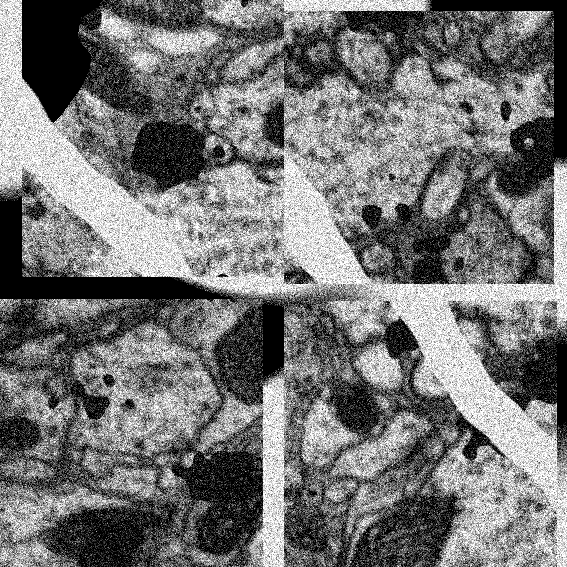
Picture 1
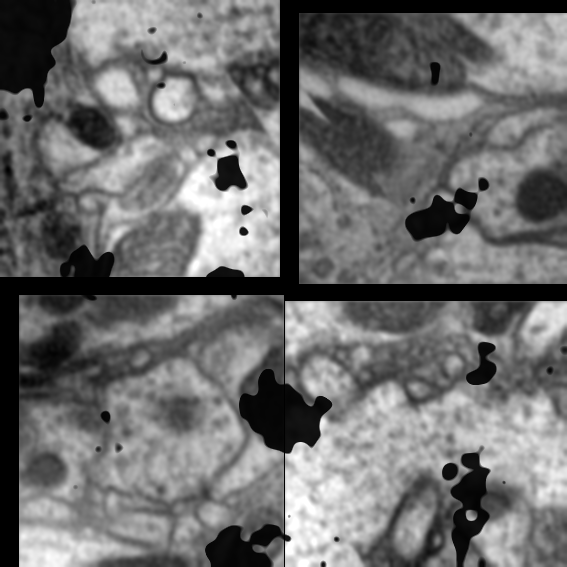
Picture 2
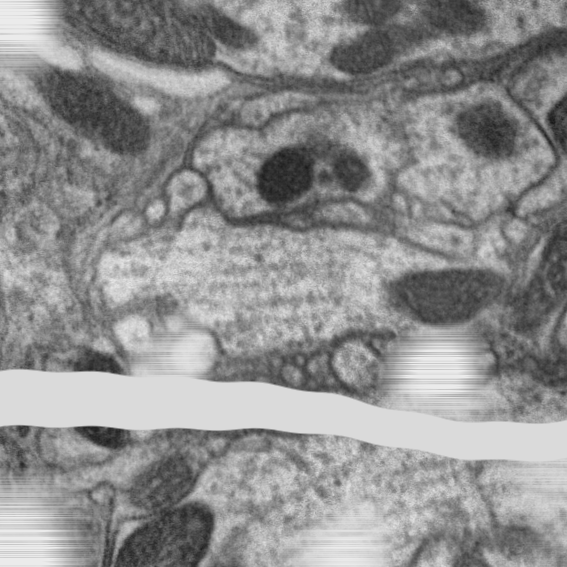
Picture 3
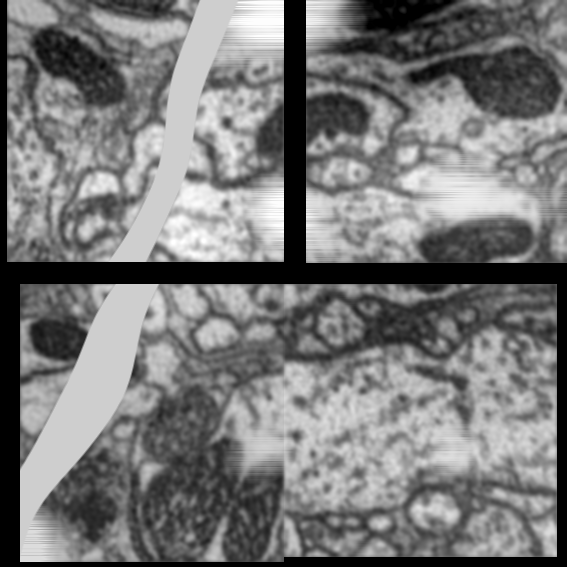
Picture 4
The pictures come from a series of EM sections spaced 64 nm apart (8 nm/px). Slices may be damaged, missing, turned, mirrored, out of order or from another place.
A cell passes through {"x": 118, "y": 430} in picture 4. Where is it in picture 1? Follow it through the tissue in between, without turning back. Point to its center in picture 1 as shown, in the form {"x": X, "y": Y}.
{"x": 338, "y": 492}

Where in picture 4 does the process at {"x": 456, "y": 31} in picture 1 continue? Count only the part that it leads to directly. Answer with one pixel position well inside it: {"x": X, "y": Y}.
{"x": 466, "y": 316}

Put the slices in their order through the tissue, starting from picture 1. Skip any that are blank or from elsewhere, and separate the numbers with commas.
1, 2, 3, 4

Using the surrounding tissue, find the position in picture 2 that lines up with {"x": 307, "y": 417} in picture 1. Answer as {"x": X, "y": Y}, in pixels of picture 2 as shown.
{"x": 50, "y": 138}

